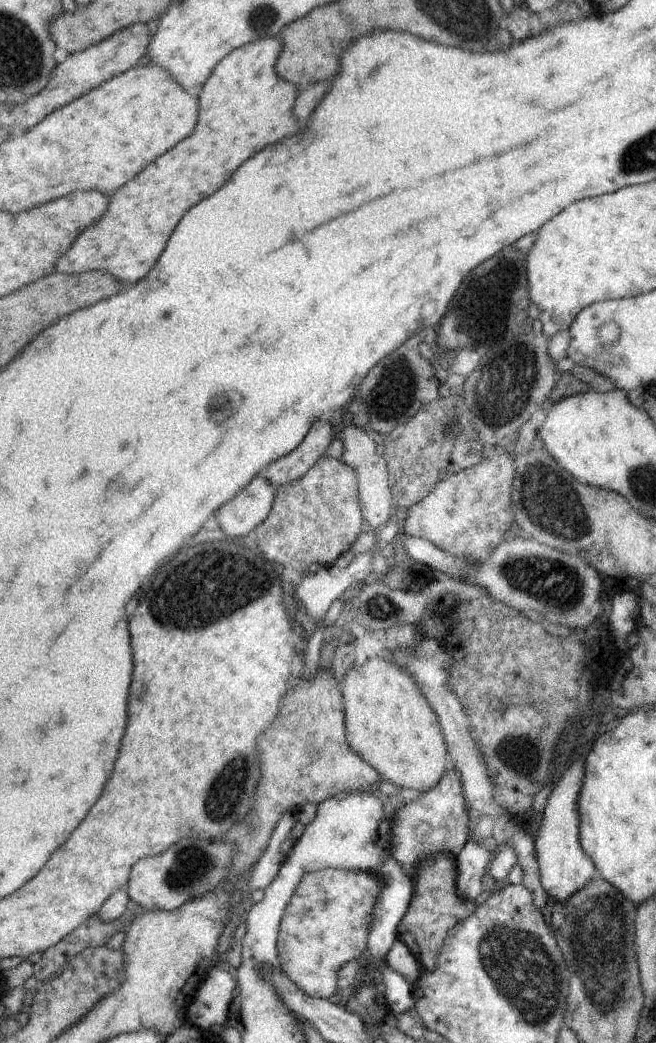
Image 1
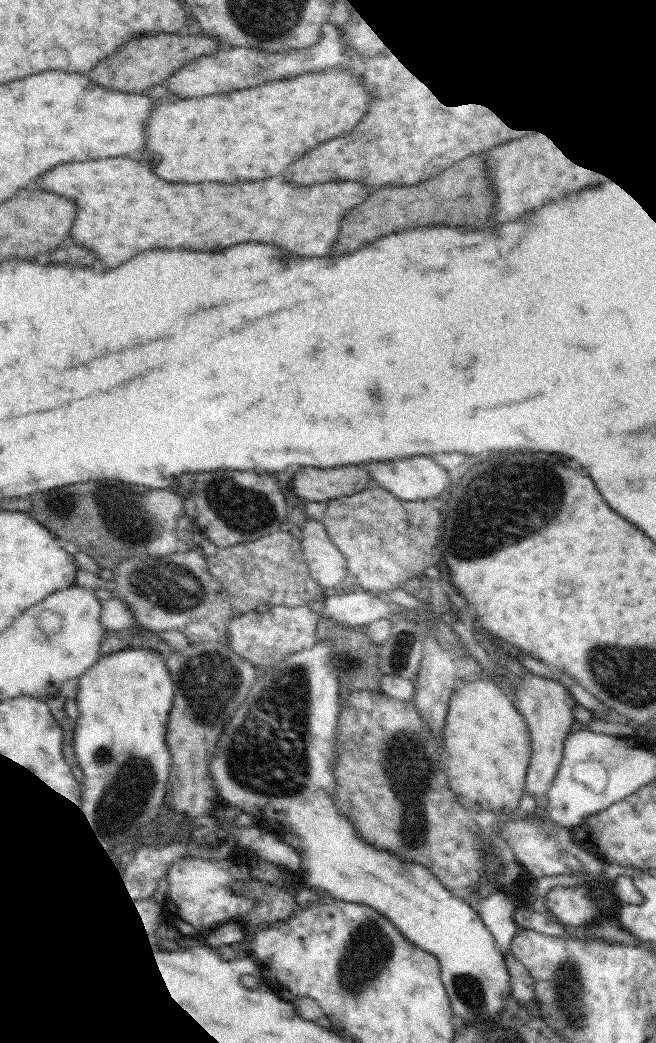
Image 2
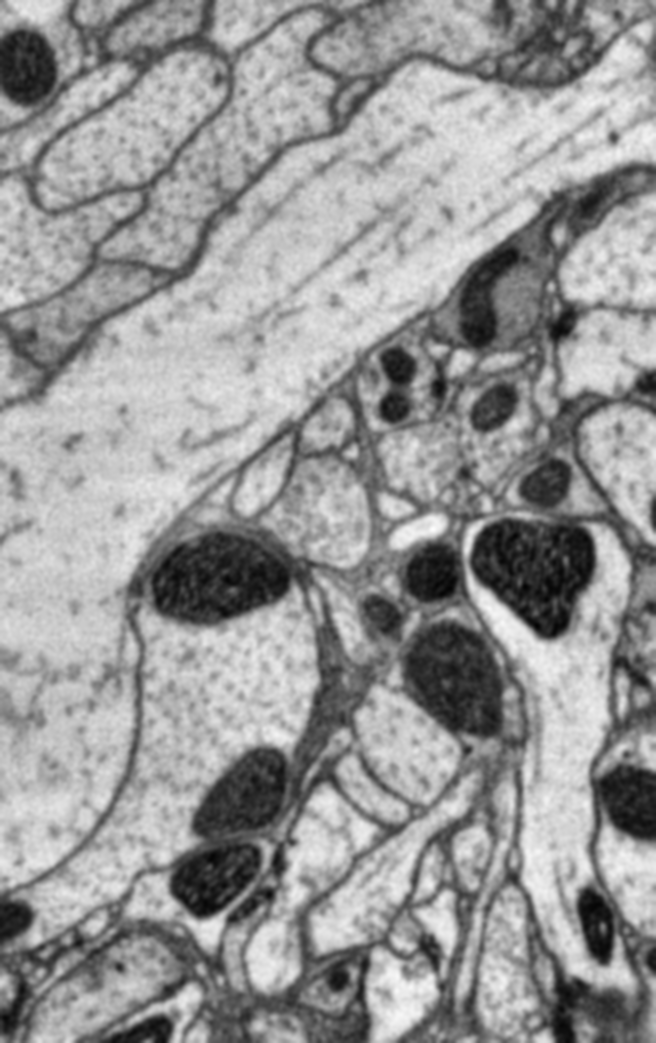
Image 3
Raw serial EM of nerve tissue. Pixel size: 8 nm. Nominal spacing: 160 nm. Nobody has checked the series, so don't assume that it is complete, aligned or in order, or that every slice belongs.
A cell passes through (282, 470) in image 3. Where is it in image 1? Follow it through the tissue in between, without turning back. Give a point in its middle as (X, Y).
(252, 505)

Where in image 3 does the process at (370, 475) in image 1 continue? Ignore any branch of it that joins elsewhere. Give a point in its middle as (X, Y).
(396, 508)

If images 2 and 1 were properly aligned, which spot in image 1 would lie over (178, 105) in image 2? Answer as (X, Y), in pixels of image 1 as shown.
(149, 68)

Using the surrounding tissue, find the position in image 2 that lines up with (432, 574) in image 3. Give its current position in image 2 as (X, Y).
(346, 660)

